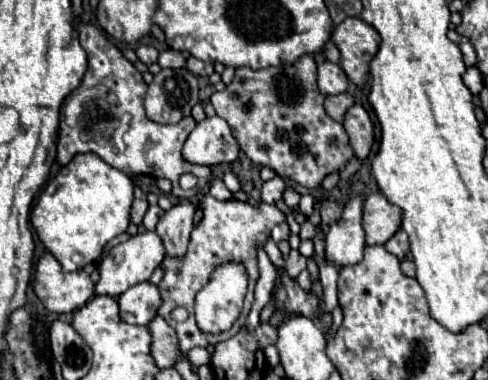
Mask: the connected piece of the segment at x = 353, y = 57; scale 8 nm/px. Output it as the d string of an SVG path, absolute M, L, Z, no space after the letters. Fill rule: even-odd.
M346 18L332 30L332 42L340 50L340 66L348 80L362 86L368 78L368 64L374 58L380 36L360 18Z

